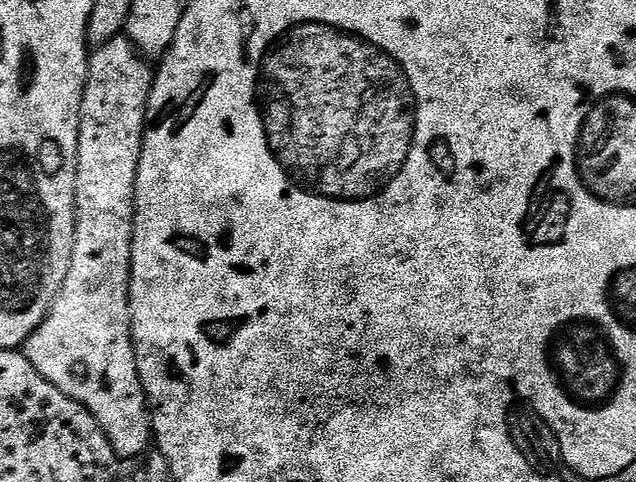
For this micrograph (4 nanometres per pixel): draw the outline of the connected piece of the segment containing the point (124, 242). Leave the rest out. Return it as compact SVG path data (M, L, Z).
M126 35L110 39L110 43L102 43L91 50L88 59L88 82L84 88L82 99L82 111L80 112L80 142L78 143L78 175L76 176L76 238L74 239L74 251L70 259L70 271L66 271L66 283L62 283L62 291L54 299L46 319L30 335L30 339L22 347L25 357L34 363L34 367L62 391L70 399L74 399L102 427L106 439L114 447L117 457L121 459L140 459L149 452L154 441L152 431L152 419L148 412L148 396L144 393L144 385L140 381L140 372L136 366L136 352L132 346L132 320L130 319L130 279L132 278L132 232L134 231L134 215L136 214L136 176L138 175L138 159L144 142L144 120L148 114L148 100L152 90L153 66L148 66L139 49L133 45L132 40Z

